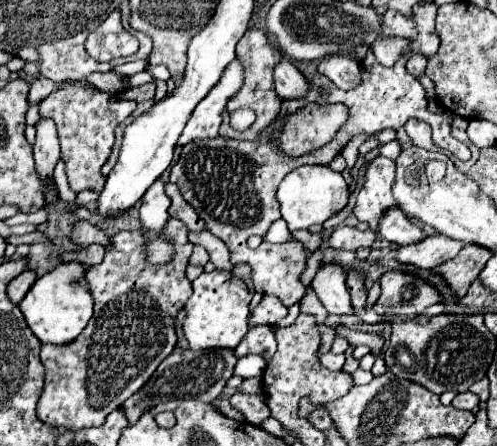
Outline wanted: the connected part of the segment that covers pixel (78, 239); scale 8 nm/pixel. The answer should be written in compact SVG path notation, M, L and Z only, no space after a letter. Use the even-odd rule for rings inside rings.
M79 220L74 230L72 231L71 238L78 245L89 245L92 243L103 244L107 246L109 244L109 236L99 229L97 226L93 226L86 220Z

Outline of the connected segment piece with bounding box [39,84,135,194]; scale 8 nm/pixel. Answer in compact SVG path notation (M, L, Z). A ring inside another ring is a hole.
M65 84L63 88L51 92L39 108L41 118L53 118L57 124L57 134L61 142L61 152L65 160L65 172L69 178L69 186L75 194L83 190L101 192L105 178L101 176L101 166L107 162L113 142L115 142L115 128L131 116L135 110L133 100L117 102L113 94L99 92L87 86L73 86Z

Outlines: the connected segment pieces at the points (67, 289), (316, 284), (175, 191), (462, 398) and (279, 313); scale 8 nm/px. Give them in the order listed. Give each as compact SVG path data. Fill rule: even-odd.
M65 262L55 270L39 276L29 288L27 296L19 302L19 308L43 344L67 344L75 340L93 316L93 294L87 284L87 268L77 262Z
M325 264L319 268L311 284L313 284L313 290L317 292L317 298L321 300L321 304L329 314L355 316L351 306L351 296L345 284L345 272L347 268L339 264Z
M165 184L165 192L171 198L171 216L183 220L191 232L203 232L205 230L205 220L197 214L197 210L187 204L179 192L179 188L175 184Z
M463 392L453 398L453 408L459 410L473 410L477 404L479 404L479 396L473 392Z
M265 296L259 302L259 306L253 310L253 314L249 318L249 324L251 326L255 326L255 324L275 324L277 320L281 320L287 313L288 308L277 297Z

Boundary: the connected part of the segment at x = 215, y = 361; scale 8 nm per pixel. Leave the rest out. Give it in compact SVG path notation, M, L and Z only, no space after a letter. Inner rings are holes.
M179 346L159 364L159 368L155 370L155 376L151 376L151 380L139 390L135 392L135 396L127 398L121 408L127 412L127 420L129 424L139 420L139 416L143 412L147 412L149 408L167 402L167 400L183 400L183 398L191 398L191 400L201 400L201 402L213 402L221 390L225 388L225 382L233 376L233 366L237 362L237 356L233 350L229 348L205 348L205 350L181 350Z

